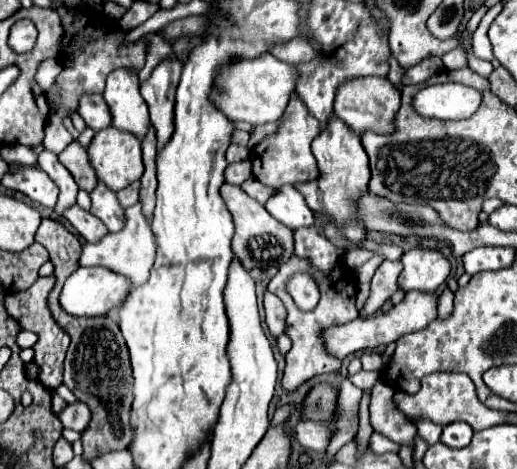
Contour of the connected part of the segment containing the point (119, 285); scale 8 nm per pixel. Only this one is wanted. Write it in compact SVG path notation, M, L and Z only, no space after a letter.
M78 267L64 283L64 289L60 293L60 305L66 313L76 317L96 317L96 315L108 315L112 309L118 309L120 303L126 299L130 291L128 281L124 277L104 269L104 267Z

